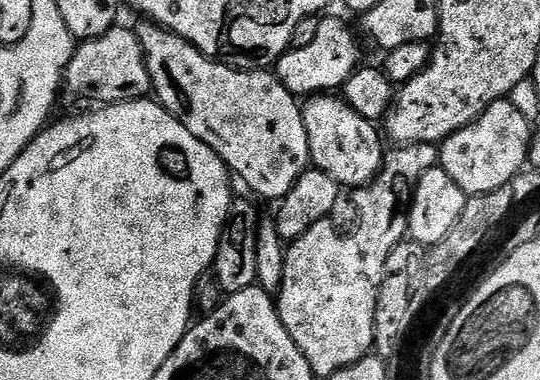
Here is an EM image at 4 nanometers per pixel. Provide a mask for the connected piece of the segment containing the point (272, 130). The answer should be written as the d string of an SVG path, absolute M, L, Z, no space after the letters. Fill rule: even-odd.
M143 22L137 28L137 35L147 62L154 99L162 104L166 112L177 117L181 126L193 134L193 138L205 142L205 146L216 152L225 162L227 171L238 179L240 176L247 183L248 190L256 192L251 194L260 201L282 202L311 164L309 134L305 134L303 110L297 97L285 90L274 71L232 68L230 64L197 50L197 46L162 28L160 24Z

